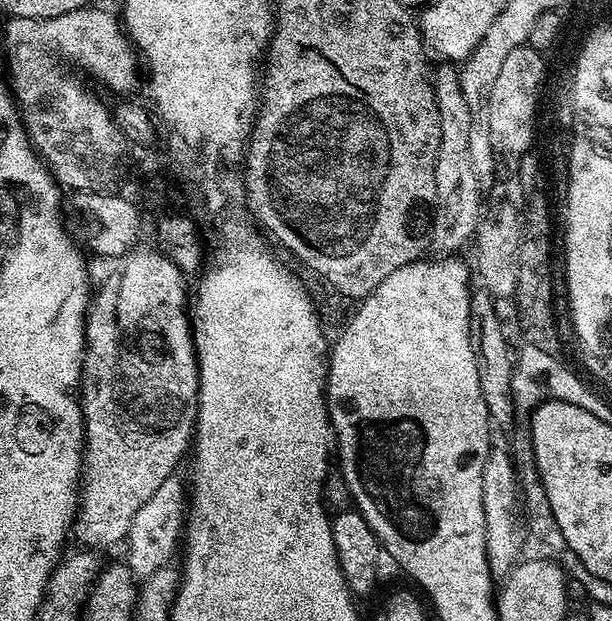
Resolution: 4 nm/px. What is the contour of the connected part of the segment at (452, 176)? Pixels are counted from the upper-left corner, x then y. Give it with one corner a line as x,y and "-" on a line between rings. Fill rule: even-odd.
443,65
433,75
441,117
441,145
437,149
435,162
435,218
429,236
430,250
435,253
459,253
466,243
468,246
481,222
479,210
483,207
481,188
473,173
473,161
469,157
469,128
473,117
469,117
469,105
465,105
465,93
461,93
459,71
451,67
454,66

